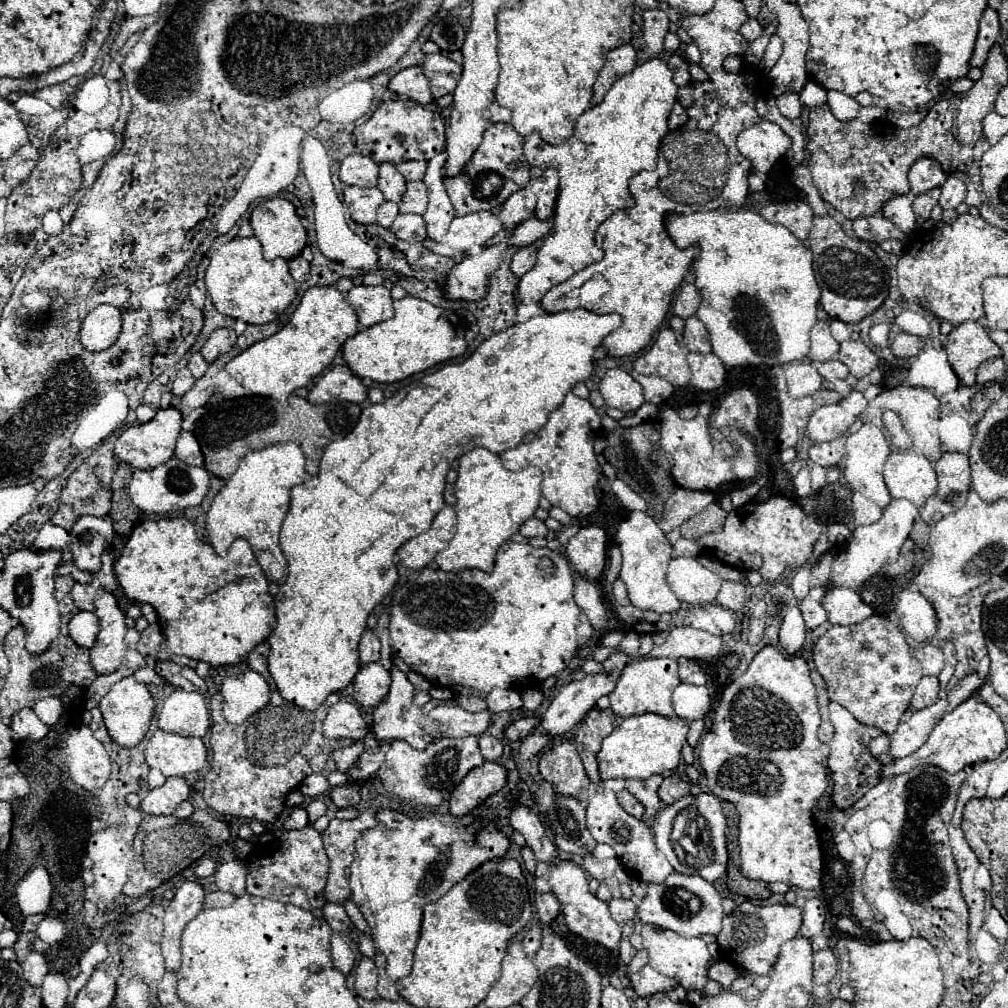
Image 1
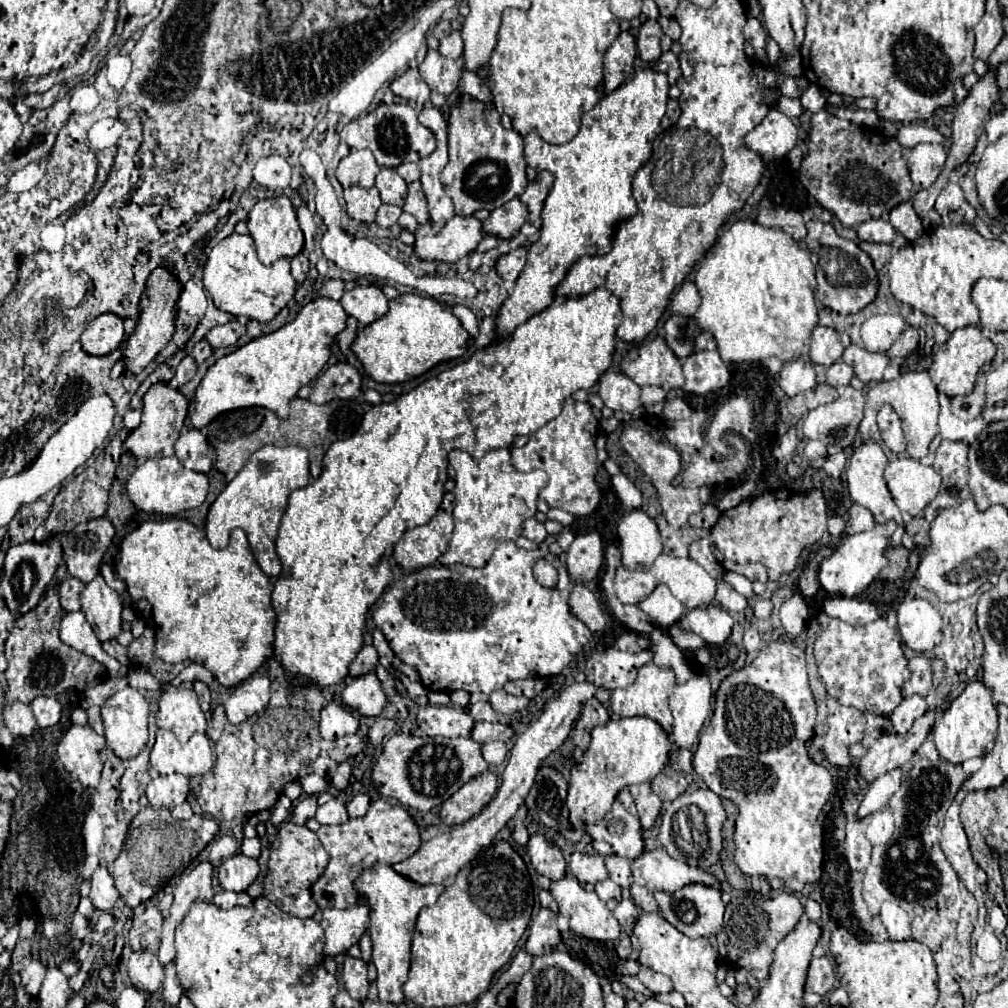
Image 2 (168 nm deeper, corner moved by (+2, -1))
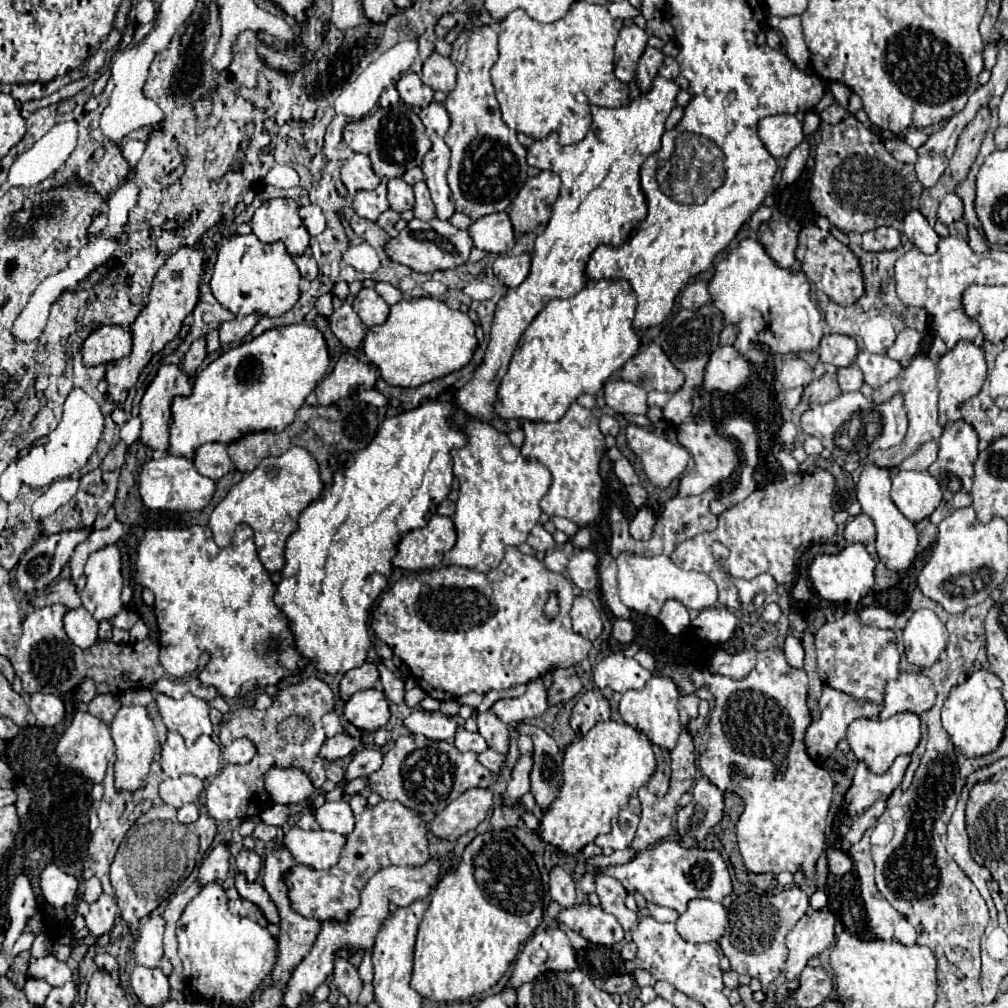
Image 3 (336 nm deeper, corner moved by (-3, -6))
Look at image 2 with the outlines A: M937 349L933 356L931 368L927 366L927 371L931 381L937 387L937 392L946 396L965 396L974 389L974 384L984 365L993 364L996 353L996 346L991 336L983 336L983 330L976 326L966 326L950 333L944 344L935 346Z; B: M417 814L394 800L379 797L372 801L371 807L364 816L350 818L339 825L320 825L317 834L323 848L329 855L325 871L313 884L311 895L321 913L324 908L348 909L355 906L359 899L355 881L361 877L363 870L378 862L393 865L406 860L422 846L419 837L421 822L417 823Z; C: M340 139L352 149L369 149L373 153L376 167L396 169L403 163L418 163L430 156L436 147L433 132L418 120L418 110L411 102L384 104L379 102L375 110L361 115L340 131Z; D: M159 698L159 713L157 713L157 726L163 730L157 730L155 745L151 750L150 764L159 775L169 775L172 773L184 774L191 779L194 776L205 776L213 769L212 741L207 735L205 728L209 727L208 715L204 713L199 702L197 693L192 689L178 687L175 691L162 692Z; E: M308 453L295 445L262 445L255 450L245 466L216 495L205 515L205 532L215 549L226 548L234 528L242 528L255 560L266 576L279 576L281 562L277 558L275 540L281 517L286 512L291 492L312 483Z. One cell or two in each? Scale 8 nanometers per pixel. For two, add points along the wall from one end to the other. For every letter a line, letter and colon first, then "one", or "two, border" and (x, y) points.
A: one
B: one
C: one
D: two, border (163, 730), (169, 729), (183, 742), (195, 731), (204, 731), (206, 733)
E: one

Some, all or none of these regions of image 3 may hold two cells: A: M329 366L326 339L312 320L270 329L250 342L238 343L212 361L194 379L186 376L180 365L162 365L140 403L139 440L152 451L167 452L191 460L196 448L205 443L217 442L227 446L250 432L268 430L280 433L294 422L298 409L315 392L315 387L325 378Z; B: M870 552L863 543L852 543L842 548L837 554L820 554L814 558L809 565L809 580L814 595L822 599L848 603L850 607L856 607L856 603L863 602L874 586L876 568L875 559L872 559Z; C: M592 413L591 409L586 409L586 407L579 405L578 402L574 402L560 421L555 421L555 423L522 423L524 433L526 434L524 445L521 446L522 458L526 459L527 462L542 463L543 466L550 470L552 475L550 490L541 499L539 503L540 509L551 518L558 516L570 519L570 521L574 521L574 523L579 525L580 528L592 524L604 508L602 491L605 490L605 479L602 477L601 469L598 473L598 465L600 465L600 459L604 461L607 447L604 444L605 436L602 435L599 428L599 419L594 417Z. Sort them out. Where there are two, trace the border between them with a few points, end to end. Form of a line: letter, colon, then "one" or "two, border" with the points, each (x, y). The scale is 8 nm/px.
A: two, border (193, 379), (191, 393), (188, 396), (178, 396), (171, 402), (172, 421), (167, 452)
B: one
C: one

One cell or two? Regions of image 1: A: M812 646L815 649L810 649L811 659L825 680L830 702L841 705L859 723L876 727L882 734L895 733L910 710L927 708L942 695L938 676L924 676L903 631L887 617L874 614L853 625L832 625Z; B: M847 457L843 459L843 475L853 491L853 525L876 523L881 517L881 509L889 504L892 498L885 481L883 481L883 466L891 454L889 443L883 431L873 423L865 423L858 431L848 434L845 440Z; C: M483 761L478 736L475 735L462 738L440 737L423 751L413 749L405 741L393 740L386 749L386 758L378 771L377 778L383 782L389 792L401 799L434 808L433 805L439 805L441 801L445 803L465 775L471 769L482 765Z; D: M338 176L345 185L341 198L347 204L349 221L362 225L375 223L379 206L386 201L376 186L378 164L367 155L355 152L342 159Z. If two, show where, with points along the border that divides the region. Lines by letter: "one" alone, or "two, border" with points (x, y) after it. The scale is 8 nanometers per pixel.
A: two, border (923, 675), (915, 685), (910, 709)
B: two, border (855, 491), (858, 490), (863, 495), (871, 498), (879, 506)
C: one
D: two, border (345, 185), (360, 186), (375, 186)

